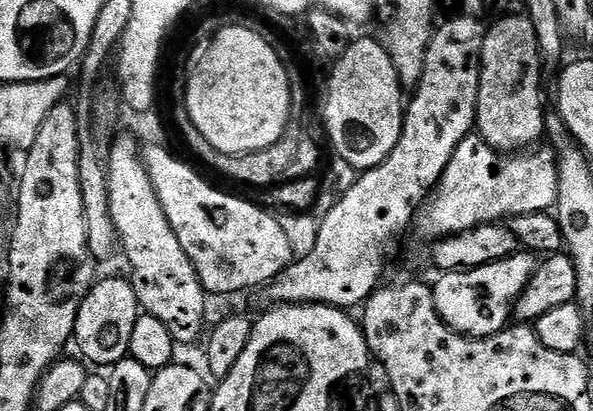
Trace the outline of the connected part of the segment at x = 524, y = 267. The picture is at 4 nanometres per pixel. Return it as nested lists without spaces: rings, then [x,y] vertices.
[[[517,252],[473,270],[449,270],[441,273],[437,277],[440,279],[430,286],[432,309],[456,333],[469,338],[488,338],[509,325],[514,301],[537,265],[537,259],[531,253]]]

